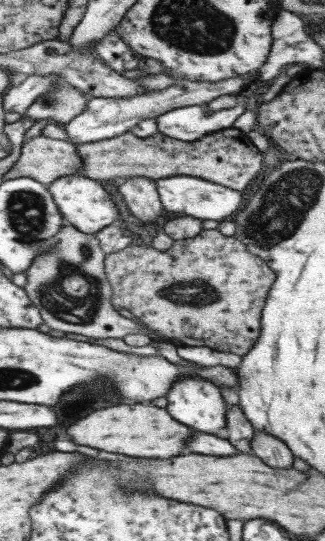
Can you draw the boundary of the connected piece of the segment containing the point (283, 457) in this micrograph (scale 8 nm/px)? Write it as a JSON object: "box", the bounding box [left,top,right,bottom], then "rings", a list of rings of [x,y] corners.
{"box":[250,430,294,470],"rings":[[[256,430],[250,445],[252,445],[252,454],[263,460],[270,468],[278,468],[278,470],[292,468],[294,454],[287,444],[284,444],[284,440],[278,440],[270,434]]]}

